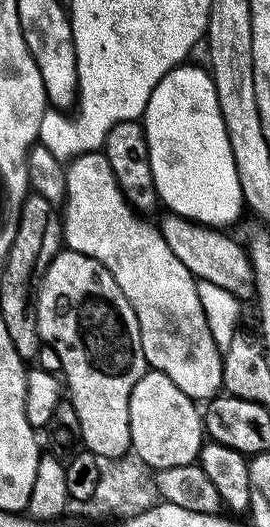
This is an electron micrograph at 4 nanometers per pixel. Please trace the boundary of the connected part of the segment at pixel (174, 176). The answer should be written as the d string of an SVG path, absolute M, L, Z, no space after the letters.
M178 66L170 70L155 86L145 106L143 123L147 150L151 158L151 174L155 182L158 201L166 204L174 216L194 220L196 224L214 230L225 230L241 216L243 201L239 174L235 170L235 158L231 154L231 142L223 126L223 114L219 110L219 98L215 94L213 77L204 67L185 68Z

